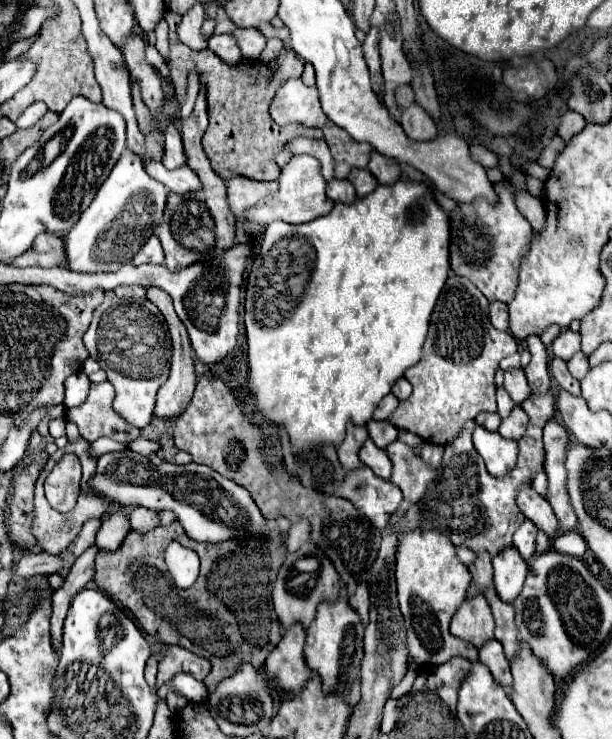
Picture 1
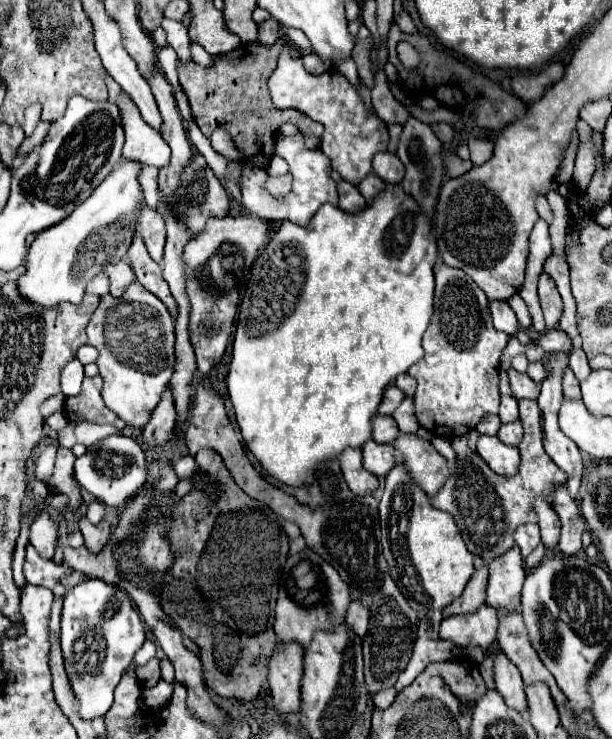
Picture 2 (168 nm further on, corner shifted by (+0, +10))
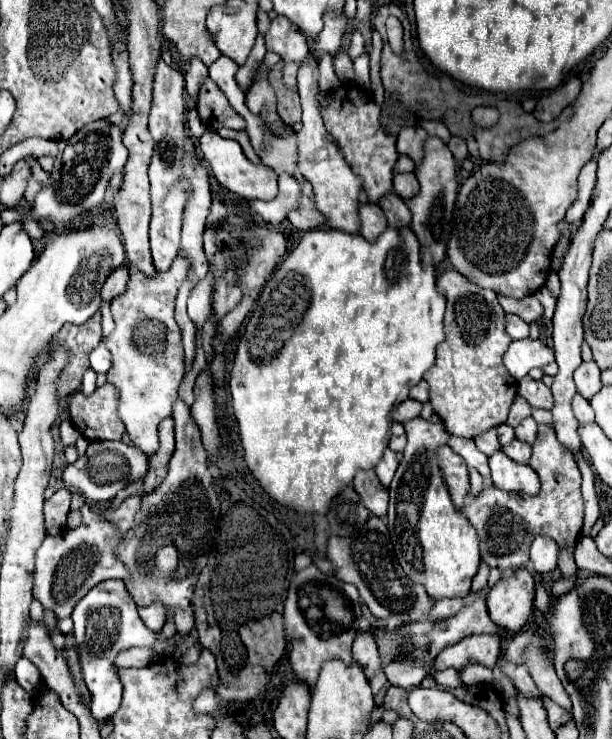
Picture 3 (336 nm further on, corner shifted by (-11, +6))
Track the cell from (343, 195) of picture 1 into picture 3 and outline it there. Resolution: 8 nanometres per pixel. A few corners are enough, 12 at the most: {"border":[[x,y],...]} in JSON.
{"border":[[361,203],[359,233],[375,241],[387,229],[377,203]]}

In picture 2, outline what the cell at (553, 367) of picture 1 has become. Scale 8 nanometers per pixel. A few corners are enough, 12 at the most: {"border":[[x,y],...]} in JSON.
{"border":[[572,369],[564,373],[564,397],[580,399],[580,383]]}

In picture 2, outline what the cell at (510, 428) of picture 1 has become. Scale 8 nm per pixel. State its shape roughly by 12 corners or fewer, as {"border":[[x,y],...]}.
{"border":[[520,421],[506,423],[498,431],[504,445],[518,447],[522,437]]}

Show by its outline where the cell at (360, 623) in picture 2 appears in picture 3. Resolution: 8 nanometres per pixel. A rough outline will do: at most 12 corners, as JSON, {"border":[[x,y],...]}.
{"border":[[369,629],[357,633],[353,659],[367,679],[381,667],[377,641]]}

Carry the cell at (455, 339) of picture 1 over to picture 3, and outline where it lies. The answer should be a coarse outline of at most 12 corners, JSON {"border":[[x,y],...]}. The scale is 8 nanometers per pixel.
{"border":[[455,269],[445,341],[423,375],[447,433],[473,439],[507,421],[495,291]]}

